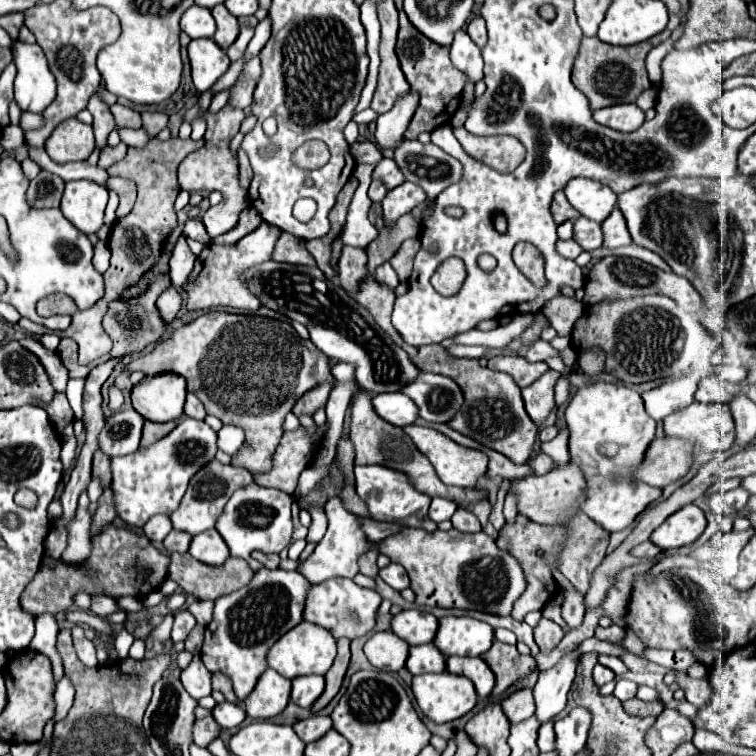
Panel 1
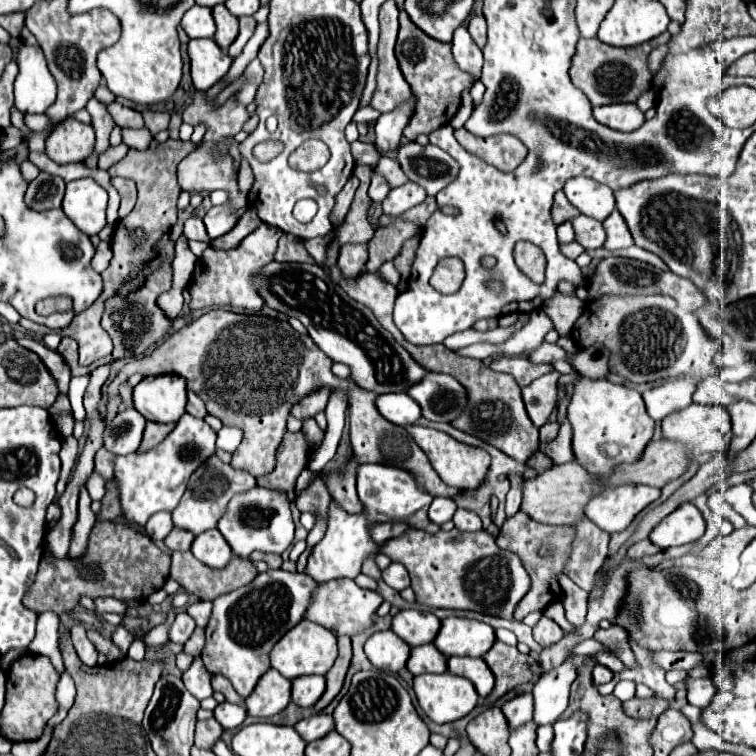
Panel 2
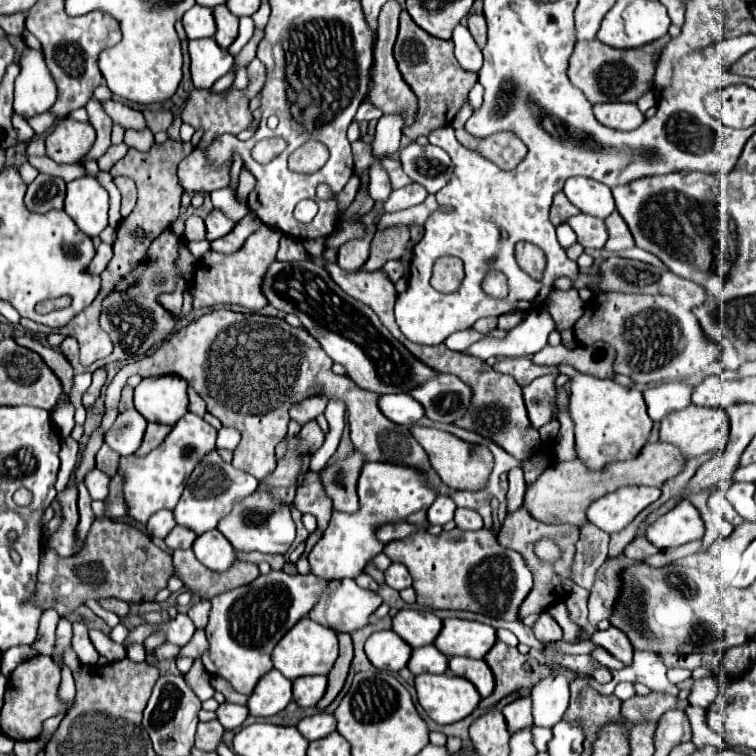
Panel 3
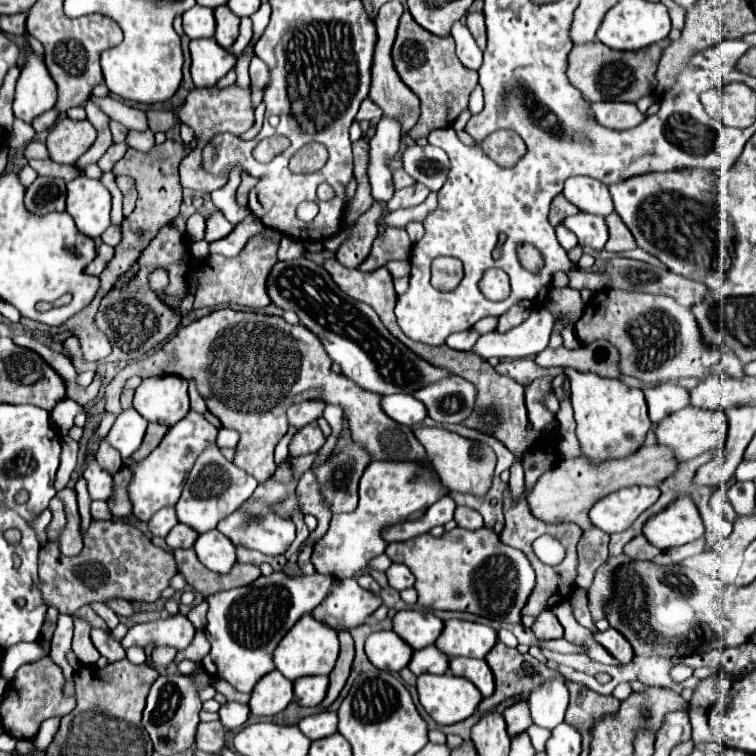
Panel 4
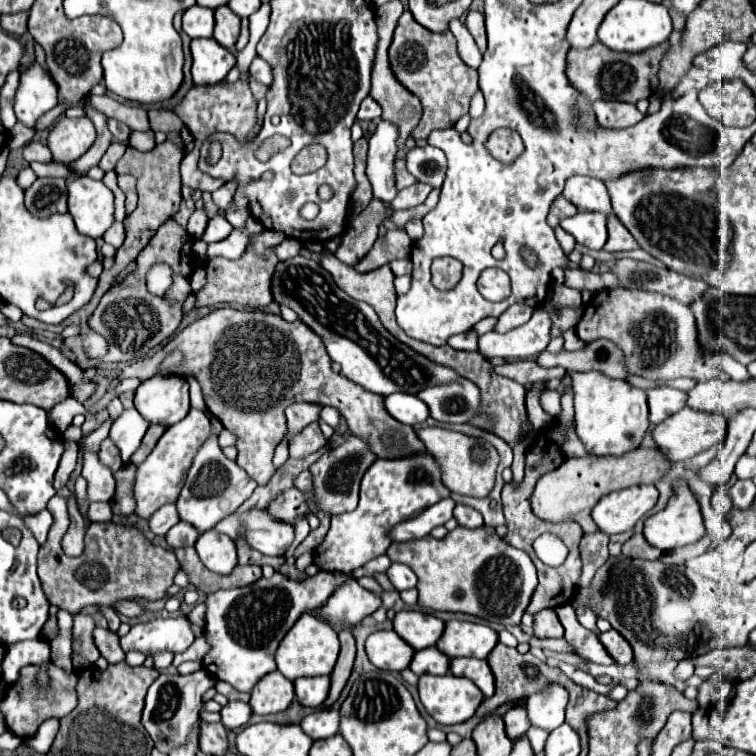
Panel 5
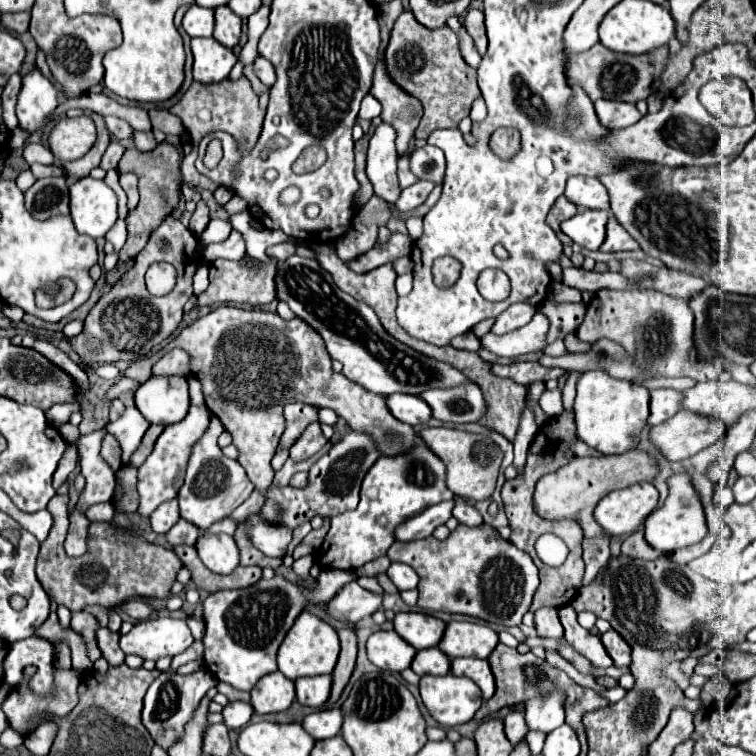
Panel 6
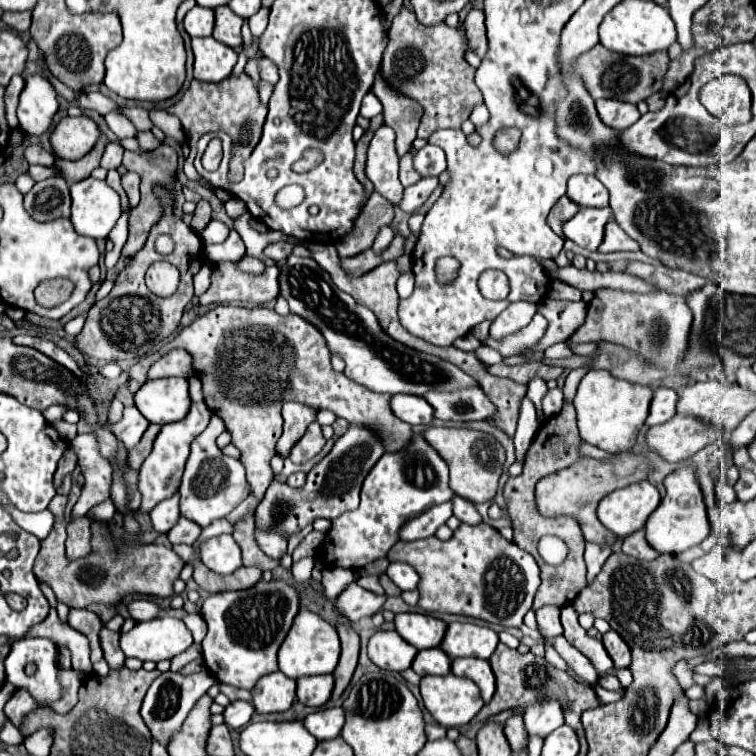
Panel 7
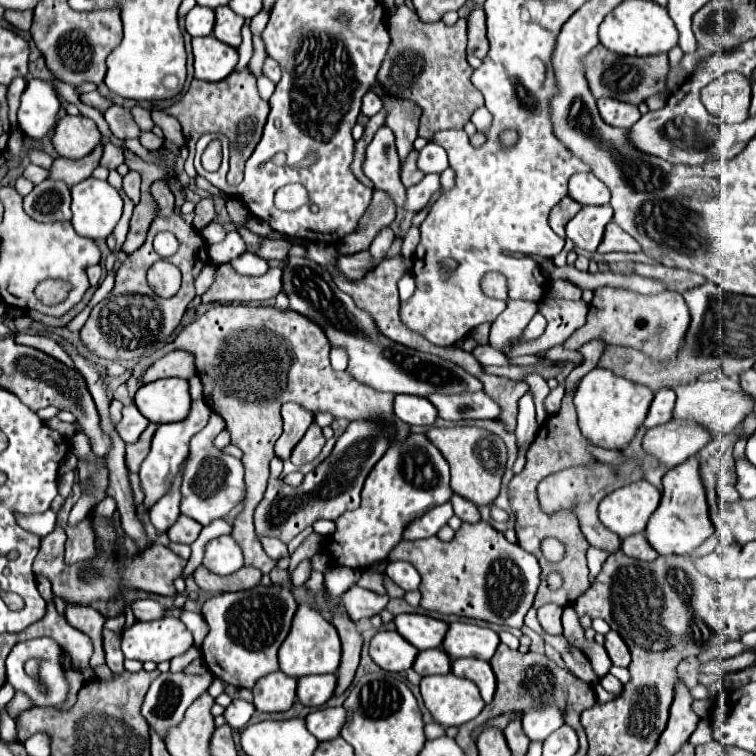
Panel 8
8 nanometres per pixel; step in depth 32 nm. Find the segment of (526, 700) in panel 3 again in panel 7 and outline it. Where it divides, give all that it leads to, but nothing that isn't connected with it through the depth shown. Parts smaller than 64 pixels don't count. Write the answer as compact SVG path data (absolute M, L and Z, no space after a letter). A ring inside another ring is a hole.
M514 714L506 720L504 724L504 734L512 746L512 750L520 750L528 744L528 734L526 734L526 728L524 728L524 720L522 720L522 714Z

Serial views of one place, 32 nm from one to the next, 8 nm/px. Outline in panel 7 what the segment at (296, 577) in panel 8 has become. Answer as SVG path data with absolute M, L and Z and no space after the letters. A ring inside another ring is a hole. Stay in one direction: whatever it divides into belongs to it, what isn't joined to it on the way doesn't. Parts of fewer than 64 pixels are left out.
M305 557L292 565L292 574L295 583L302 583L311 578L311 572L314 568L313 557Z

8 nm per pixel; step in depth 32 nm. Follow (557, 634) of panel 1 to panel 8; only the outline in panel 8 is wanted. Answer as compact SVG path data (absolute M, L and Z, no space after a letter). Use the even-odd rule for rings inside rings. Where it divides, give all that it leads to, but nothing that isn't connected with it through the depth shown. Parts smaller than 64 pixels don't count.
M544 604L538 608L538 622L546 634L562 634L562 608L556 604Z

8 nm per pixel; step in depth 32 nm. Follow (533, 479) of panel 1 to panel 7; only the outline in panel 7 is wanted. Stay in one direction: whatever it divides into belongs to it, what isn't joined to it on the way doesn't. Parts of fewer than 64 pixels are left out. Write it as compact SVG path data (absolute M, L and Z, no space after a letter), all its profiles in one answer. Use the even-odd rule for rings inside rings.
M624 452L618 456L612 456L608 460L594 460L594 458L580 458L576 464L548 474L544 476L538 484L536 484L536 506L538 512L548 516L548 518L556 518L556 516L572 516L580 522L580 528L584 532L586 540L594 540L594 542L604 542L608 546L614 544L616 536L612 532L608 532L596 518L596 506L598 502L618 490L624 488L628 484L634 482L642 482L648 478L648 474L652 472L650 462L646 456L636 454L636 452Z

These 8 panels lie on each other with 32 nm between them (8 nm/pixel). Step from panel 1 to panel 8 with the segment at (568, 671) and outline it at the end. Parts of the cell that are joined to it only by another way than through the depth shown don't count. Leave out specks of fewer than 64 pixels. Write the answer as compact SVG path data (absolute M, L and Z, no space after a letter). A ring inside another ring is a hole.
M556 706L532 708L532 712L526 712L522 716L522 726L524 726L524 732L530 740L544 742L562 724L564 724L562 712Z

